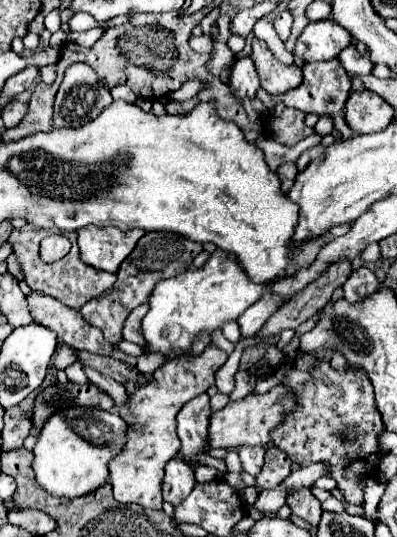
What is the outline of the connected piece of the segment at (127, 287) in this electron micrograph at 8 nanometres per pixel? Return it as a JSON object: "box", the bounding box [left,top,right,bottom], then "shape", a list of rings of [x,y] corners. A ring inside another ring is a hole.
{"box":[80,232,202,344],"shape":[[[146,232],[136,248],[130,252],[130,256],[120,264],[118,270],[118,280],[112,286],[112,290],[108,290],[106,294],[102,294],[98,300],[90,300],[88,304],[82,306],[80,314],[84,316],[84,320],[96,328],[102,330],[104,338],[112,344],[118,344],[122,340],[122,328],[124,322],[128,318],[128,314],[140,306],[146,304],[150,294],[152,294],[152,286],[156,286],[156,282],[164,280],[164,278],[172,278],[176,276],[176,272],[186,270],[188,264],[192,262],[192,258],[196,254],[202,252],[202,244],[192,242],[180,234],[172,234],[172,232]]]}

